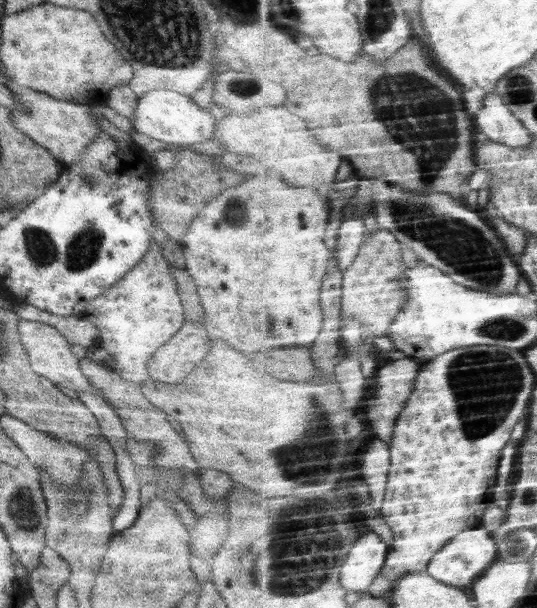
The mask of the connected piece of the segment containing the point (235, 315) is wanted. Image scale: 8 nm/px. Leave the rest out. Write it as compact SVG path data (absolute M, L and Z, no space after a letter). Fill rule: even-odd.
M272 173L265 174L264 177L250 176L248 180L237 186L225 189L214 199L200 209L199 214L190 221L188 225L188 233L184 233L183 239L180 241L184 253L184 261L186 261L185 270L192 276L197 287L197 294L200 299L204 311L204 319L202 323L206 333L210 337L218 337L222 341L226 341L228 345L232 345L236 351L242 351L246 357L254 357L254 353L262 353L262 351L272 351L276 348L294 348L300 346L312 346L314 341L318 340L318 335L322 331L324 325L324 311L322 311L322 283L328 271L328 263L330 263L330 249L326 245L326 229L328 229L328 219L330 213L326 211L326 201L320 197L320 193L310 191L306 187L298 187L288 185L286 180L278 181L280 177Z

